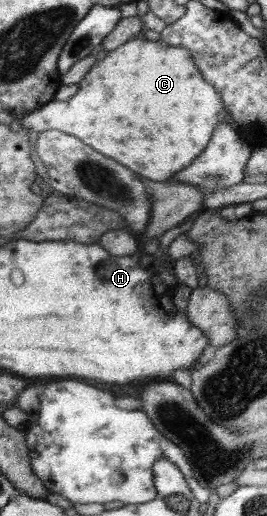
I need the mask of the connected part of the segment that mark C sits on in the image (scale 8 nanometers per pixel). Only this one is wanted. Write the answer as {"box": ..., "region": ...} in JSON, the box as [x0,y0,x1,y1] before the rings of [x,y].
{"box":[19,36,229,181],"region":[[[139,36],[132,37],[92,65],[86,77],[78,83],[77,92],[68,101],[52,99],[19,119],[19,123],[28,132],[58,129],[78,137],[98,153],[116,159],[134,173],[152,181],[166,181],[172,173],[190,165],[208,145],[216,125],[229,118],[218,91],[204,81],[188,49]]]}

